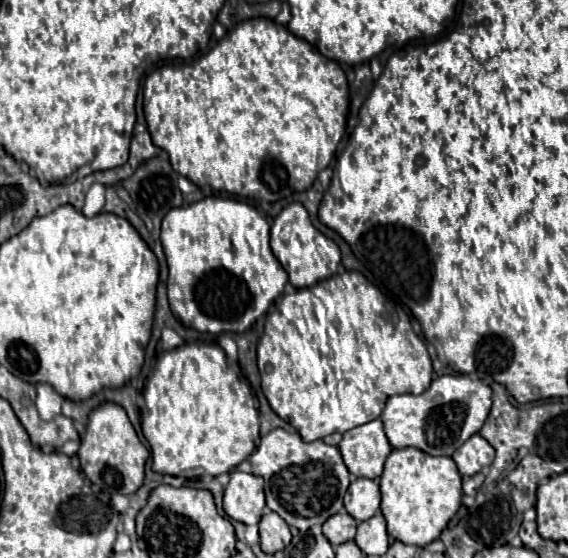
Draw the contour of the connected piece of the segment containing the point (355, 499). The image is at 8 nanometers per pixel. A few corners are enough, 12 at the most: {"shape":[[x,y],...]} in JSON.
{"shape":[[354,478],[344,496],[346,512],[368,520],[380,510],[380,488]]}

